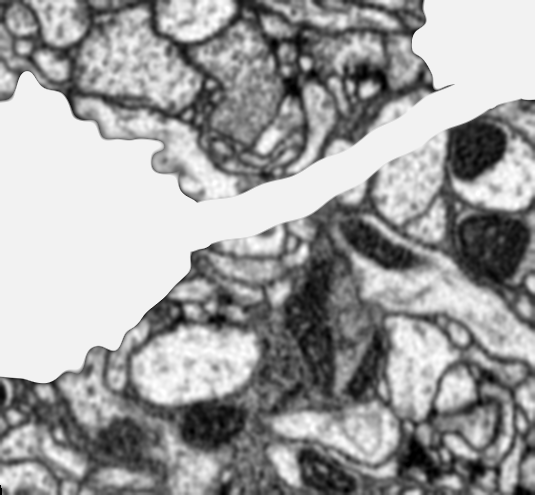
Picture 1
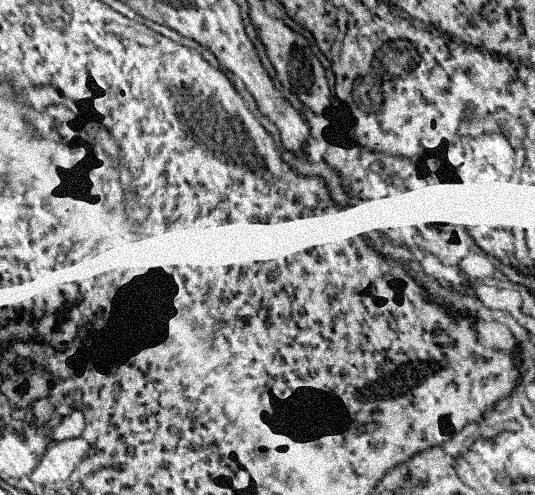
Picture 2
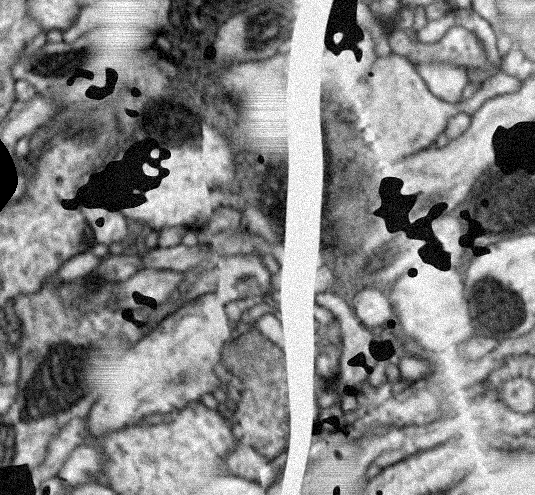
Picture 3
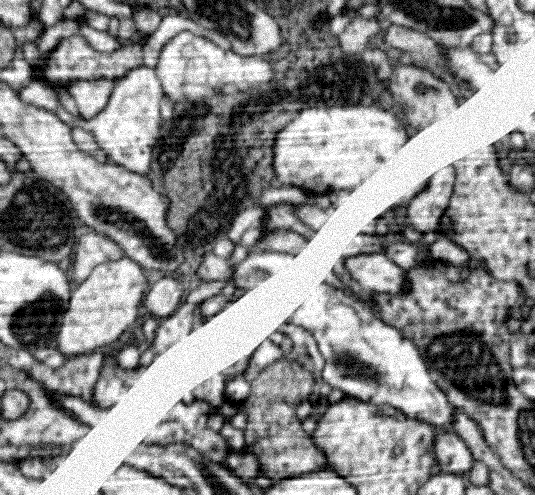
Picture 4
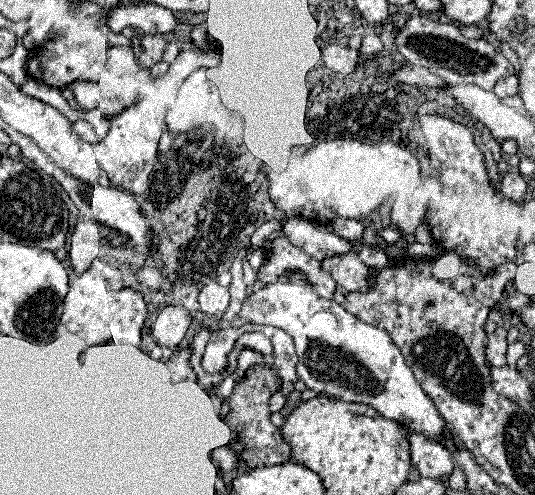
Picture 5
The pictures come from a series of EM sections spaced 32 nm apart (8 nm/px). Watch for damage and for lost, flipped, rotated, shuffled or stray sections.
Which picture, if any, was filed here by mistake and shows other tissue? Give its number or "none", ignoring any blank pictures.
2

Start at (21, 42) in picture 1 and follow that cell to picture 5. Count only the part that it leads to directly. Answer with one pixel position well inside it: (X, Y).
(457, 480)

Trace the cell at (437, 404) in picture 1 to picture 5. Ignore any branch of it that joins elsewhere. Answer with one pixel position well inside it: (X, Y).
(91, 94)

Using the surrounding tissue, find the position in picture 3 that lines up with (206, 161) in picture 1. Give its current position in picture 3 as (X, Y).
(214, 349)

